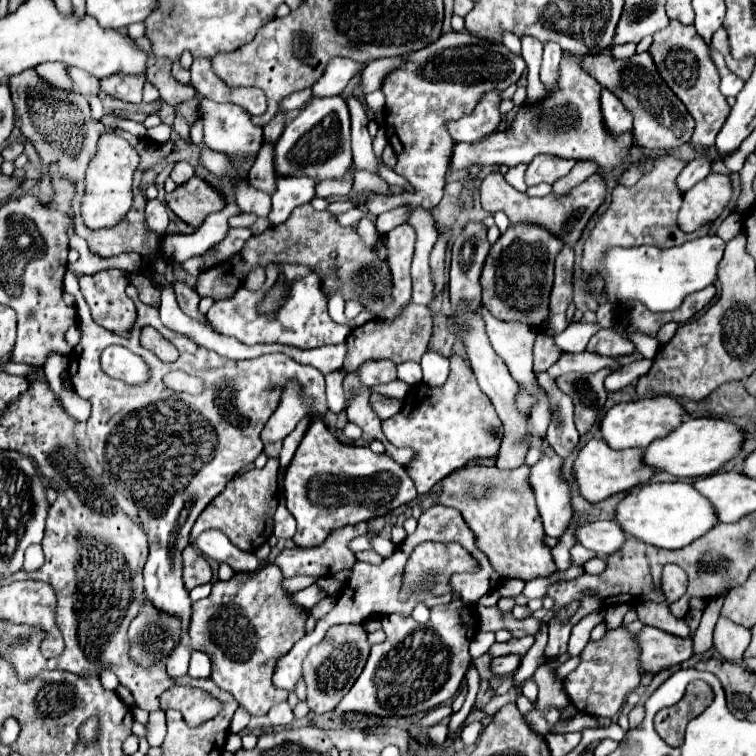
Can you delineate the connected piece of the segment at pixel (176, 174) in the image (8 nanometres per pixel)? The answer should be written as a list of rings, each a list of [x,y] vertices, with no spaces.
[[[178,162],[174,168],[172,168],[172,180],[176,182],[176,184],[184,184],[190,176],[194,176],[194,168],[192,168],[192,164],[190,162]]]

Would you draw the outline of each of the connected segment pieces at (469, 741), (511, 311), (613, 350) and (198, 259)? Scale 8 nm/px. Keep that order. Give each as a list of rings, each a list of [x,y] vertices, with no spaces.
[[[475,721],[469,724],[468,726],[465,726],[460,734],[462,742],[464,742],[466,746],[475,744],[484,728],[485,727],[482,725],[480,721]]]
[[[522,222],[520,226],[508,226],[508,230],[492,244],[484,262],[480,286],[482,306],[498,320],[526,322],[530,326],[542,326],[548,318],[548,298],[554,282],[554,258],[562,250],[562,242],[542,230]]]
[[[606,328],[606,330],[598,330],[592,338],[590,338],[590,342],[588,342],[588,346],[586,346],[586,350],[592,350],[594,354],[602,354],[602,356],[612,356],[612,358],[616,358],[616,356],[624,356],[624,354],[630,354],[632,352],[632,342],[628,342],[626,338],[622,338],[618,332],[614,332],[614,328]]]
[[[200,255],[192,256],[192,258],[188,258],[186,262],[182,262],[180,266],[182,266],[184,272],[188,272],[188,274],[192,274],[192,276],[198,276],[198,274],[204,270],[204,260]]]

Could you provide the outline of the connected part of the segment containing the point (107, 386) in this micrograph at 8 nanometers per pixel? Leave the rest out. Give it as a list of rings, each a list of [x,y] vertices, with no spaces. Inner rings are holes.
[[[64,278],[64,290],[76,298],[76,318],[82,332],[80,354],[70,366],[70,380],[78,396],[92,402],[92,416],[88,420],[90,450],[96,454],[98,464],[120,482],[138,506],[140,524],[148,534],[150,554],[144,564],[144,588],[148,600],[168,614],[182,618],[182,630],[190,624],[190,596],[182,582],[182,550],[190,544],[190,530],[200,512],[210,504],[214,496],[224,490],[230,478],[240,468],[254,462],[264,450],[260,442],[260,430],[274,414],[280,394],[290,378],[297,378],[304,394],[312,398],[312,410],[297,424],[294,431],[283,440],[279,458],[285,458],[282,468],[287,468],[312,416],[324,418],[328,412],[324,394],[324,376],[310,365],[302,365],[284,354],[266,354],[252,360],[228,360],[216,352],[210,352],[190,338],[168,330],[158,316],[158,310],[138,300],[136,288],[128,284],[126,294],[134,298],[138,308],[136,330],[142,326],[154,326],[168,338],[180,352],[180,358],[172,364],[160,362],[158,356],[140,346],[138,332],[132,330],[130,338],[120,338],[102,326],[94,324],[90,308],[78,288],[78,278]],[[120,344],[142,356],[150,368],[150,378],[144,384],[130,386],[110,378],[100,368],[100,354],[106,346]],[[184,370],[206,382],[206,388],[198,396],[180,394],[168,390],[162,382],[166,372]]]

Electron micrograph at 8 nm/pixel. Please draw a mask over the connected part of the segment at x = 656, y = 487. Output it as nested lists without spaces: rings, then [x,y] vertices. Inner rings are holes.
[[[688,482],[644,484],[636,492],[630,492],[620,500],[620,504],[616,506],[614,520],[626,536],[668,550],[688,546],[696,538],[704,536],[718,522],[712,504],[702,494],[698,494]]]

